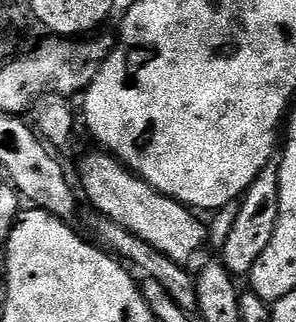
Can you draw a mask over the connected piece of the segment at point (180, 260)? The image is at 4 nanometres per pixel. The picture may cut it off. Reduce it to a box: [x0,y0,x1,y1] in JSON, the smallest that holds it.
[81,150,206,266]

